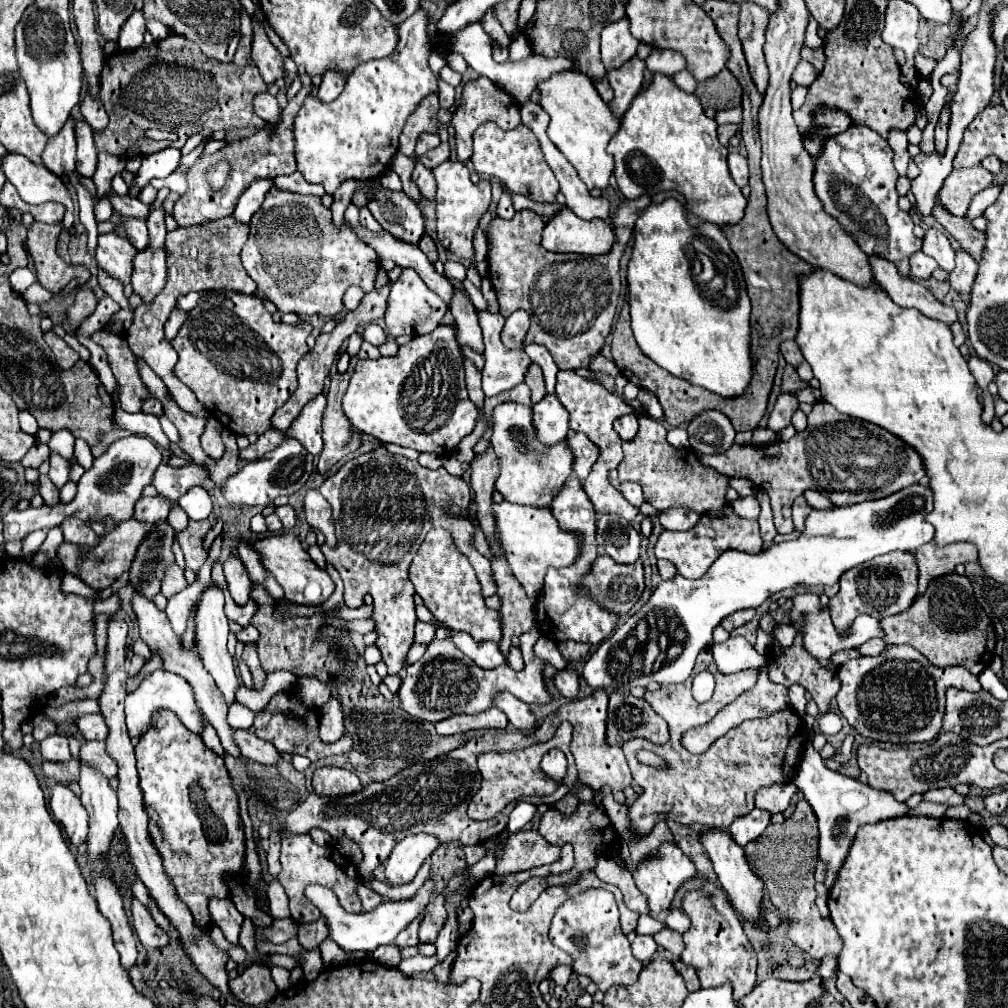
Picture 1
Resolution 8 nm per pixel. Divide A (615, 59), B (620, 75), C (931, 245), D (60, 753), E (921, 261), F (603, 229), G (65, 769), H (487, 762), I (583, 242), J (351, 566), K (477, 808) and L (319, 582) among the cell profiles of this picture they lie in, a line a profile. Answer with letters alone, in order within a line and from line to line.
A
B
C
D
E
F I
G
H K
J
L

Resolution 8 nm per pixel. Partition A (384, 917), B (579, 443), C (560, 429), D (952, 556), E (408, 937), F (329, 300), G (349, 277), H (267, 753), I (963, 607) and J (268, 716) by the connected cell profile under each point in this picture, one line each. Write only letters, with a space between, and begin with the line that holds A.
A
B
C
D
E
F G
H
I
J

